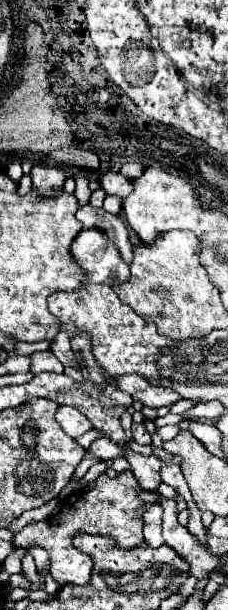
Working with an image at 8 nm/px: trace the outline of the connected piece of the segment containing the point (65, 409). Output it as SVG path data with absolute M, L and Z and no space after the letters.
M60 404L58 410L56 410L56 418L58 418L58 424L62 426L62 430L72 436L72 438L78 438L82 436L84 432L92 430L90 426L90 420L78 412L74 406L66 406L66 404Z

